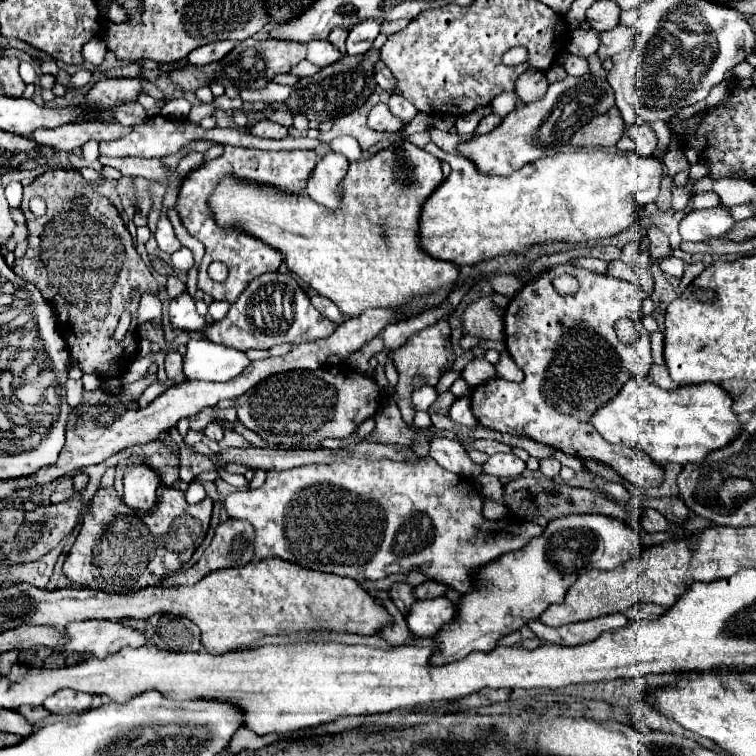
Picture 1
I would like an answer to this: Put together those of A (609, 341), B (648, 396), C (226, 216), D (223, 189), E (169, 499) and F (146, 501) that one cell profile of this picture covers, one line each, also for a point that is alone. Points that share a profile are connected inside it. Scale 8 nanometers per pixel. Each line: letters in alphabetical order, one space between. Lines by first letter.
A
B
C D
E
F

